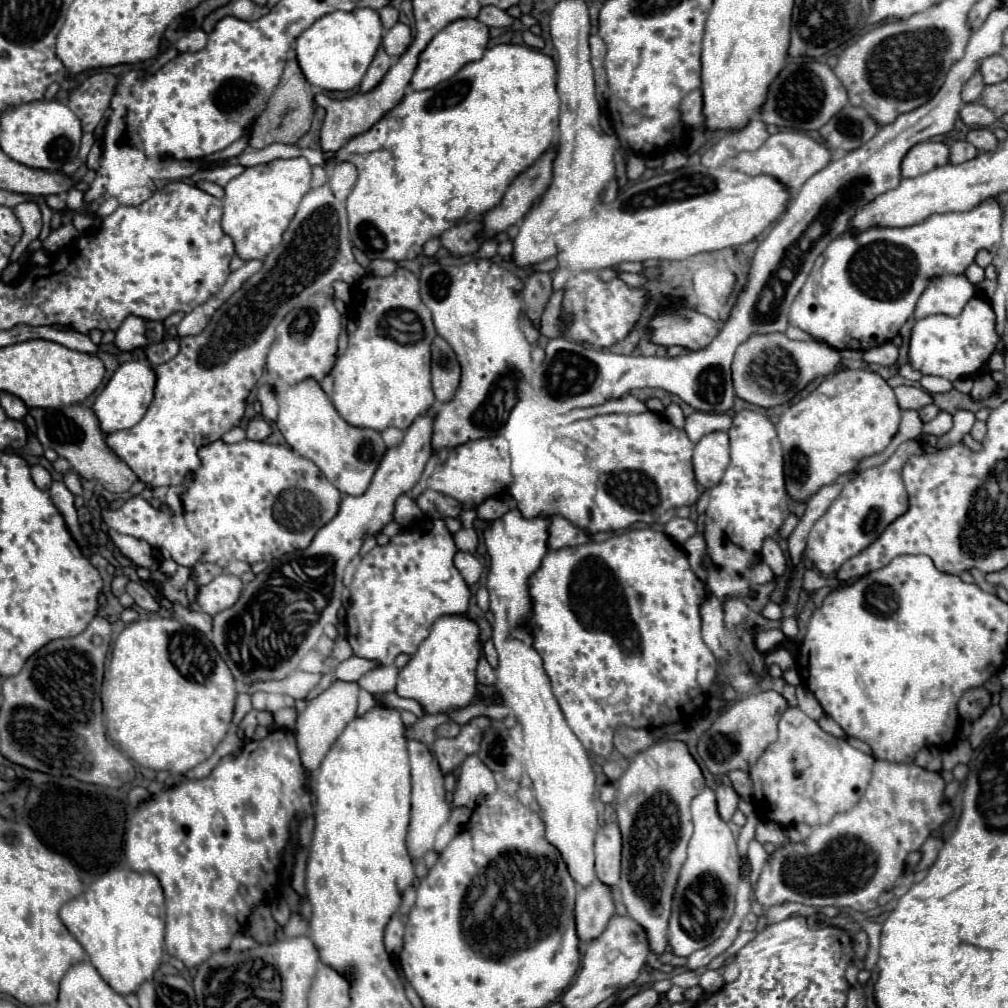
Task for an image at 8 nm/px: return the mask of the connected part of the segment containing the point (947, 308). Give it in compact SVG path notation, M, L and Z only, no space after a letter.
M934 275L918 299L914 317L922 319L934 313L958 315L974 293L974 285L964 275Z

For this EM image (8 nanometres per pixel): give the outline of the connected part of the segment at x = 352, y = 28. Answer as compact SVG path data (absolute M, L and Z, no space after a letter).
M354 9L350 13L346 11L334 11L324 17L320 17L312 27L308 27L298 39L296 39L296 59L300 63L302 73L306 75L310 85L316 85L324 91L350 91L356 89L370 65L370 61L376 55L376 49L382 41L382 21L380 15L372 9Z

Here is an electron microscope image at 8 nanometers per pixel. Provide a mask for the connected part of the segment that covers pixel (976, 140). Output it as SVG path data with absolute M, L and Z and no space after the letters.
M972 129L966 135L966 141L972 143L978 151L994 151L998 145L998 139L990 129Z

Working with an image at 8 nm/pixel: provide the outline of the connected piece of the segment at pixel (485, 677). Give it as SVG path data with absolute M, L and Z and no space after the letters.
M480 657L480 661L478 661L476 677L482 685L492 685L494 683L494 669L488 665L488 661L484 657Z

